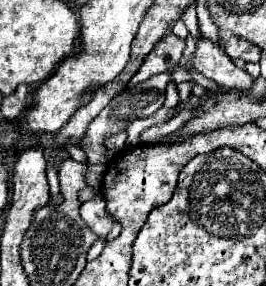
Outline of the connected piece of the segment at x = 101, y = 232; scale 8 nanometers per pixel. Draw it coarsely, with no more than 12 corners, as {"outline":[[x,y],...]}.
{"outline":[[103,195],[81,205],[87,227],[105,239],[111,219],[105,215]]}

